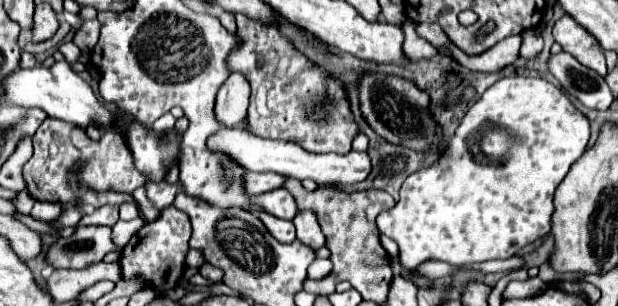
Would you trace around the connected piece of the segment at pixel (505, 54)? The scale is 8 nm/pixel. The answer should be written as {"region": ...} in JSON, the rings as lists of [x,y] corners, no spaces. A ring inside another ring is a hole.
{"region":[[[523,36],[505,38],[503,42],[495,44],[491,50],[475,56],[475,58],[467,58],[467,54],[463,54],[461,50],[455,50],[453,46],[449,46],[449,48],[451,48],[455,60],[459,60],[459,64],[463,64],[465,68],[469,68],[473,72],[493,72],[493,74],[497,74],[503,68],[511,66],[519,58],[521,42],[523,42]]]}

